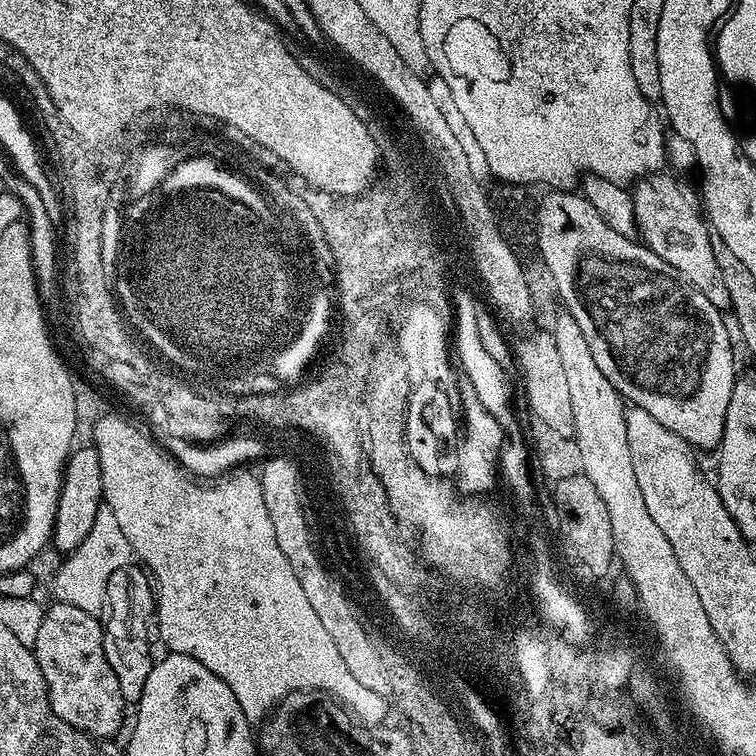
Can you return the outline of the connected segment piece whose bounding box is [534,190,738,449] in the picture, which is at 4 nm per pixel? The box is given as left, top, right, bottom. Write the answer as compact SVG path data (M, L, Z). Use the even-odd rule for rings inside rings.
M552 190L547 195L534 212L534 240L540 243L540 256L556 283L555 295L578 322L598 370L606 374L629 405L646 410L650 418L658 418L666 430L674 430L697 449L715 449L723 438L726 410L738 377L721 309L684 281L674 266L662 262L647 244L610 230L602 214L579 191Z

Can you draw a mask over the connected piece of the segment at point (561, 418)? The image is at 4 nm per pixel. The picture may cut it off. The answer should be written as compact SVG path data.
M552 335L524 336L520 341L515 341L514 364L517 369L520 367L520 376L524 379L524 396L528 399L529 410L545 424L547 431L571 437L576 431L574 405L570 403L566 369L562 367L562 358Z

